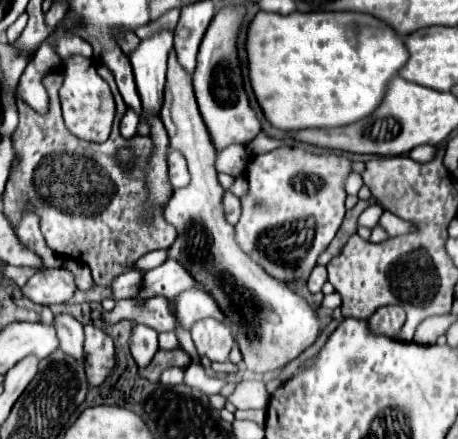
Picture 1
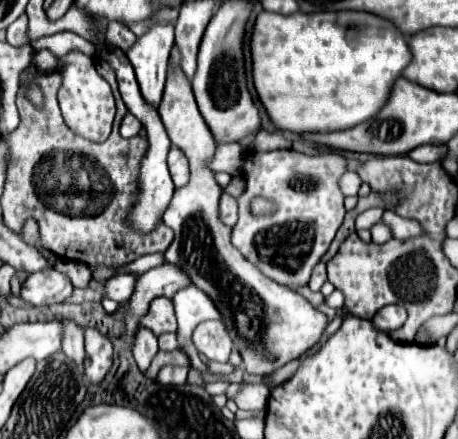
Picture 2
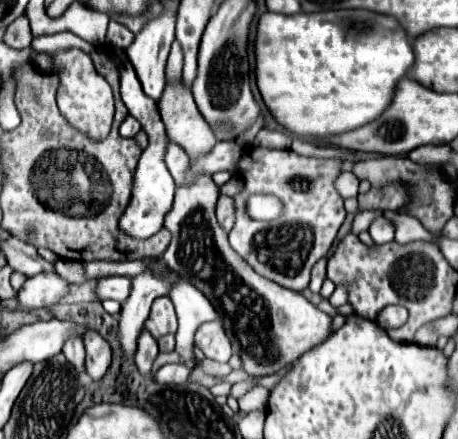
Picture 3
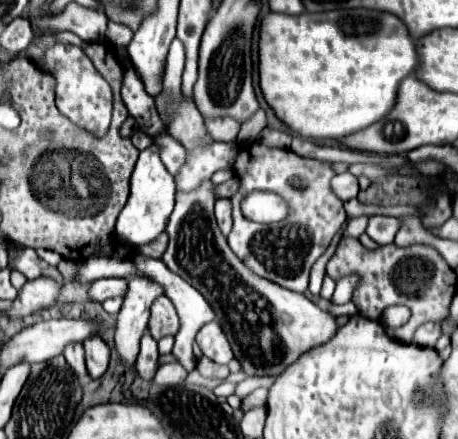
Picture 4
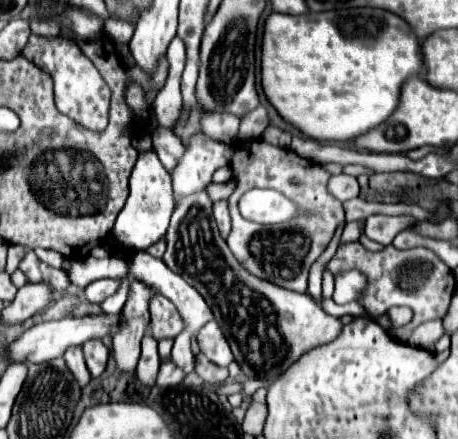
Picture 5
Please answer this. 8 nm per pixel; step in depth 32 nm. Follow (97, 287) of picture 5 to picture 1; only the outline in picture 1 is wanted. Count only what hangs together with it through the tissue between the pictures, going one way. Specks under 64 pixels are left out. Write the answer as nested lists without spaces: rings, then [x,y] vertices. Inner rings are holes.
[[[130,268],[128,272],[120,274],[110,286],[112,298],[116,298],[116,300],[134,298],[136,292],[140,292],[140,276],[144,276],[144,272],[140,272],[138,268]]]

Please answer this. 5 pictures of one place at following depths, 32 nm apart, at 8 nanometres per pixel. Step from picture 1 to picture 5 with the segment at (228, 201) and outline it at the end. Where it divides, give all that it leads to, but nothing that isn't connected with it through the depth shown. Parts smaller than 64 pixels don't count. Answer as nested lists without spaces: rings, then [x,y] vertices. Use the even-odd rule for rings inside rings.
[[[218,200],[214,204],[214,218],[218,222],[222,238],[226,238],[228,232],[230,232],[230,212],[228,212],[228,202],[226,200]]]

